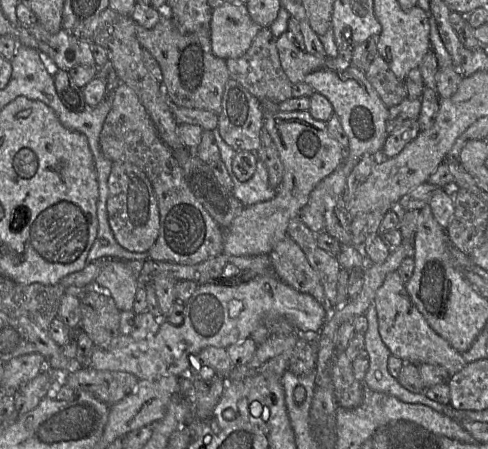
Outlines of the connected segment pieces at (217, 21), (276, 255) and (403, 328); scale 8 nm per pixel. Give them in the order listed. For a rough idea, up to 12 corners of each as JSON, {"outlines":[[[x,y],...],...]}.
{"outlines":[[[246,5],[214,8],[212,52],[239,58],[261,29]],[[288,235],[269,257],[281,281],[329,305],[318,274]],[[397,272],[376,292],[381,339],[404,362],[467,364],[429,326]]]}

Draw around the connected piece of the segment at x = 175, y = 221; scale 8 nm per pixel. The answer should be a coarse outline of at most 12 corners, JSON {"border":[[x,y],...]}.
{"border":[[125,83],[100,134],[104,156],[146,174],[160,228],[150,259],[194,265],[223,253],[146,108]]}

